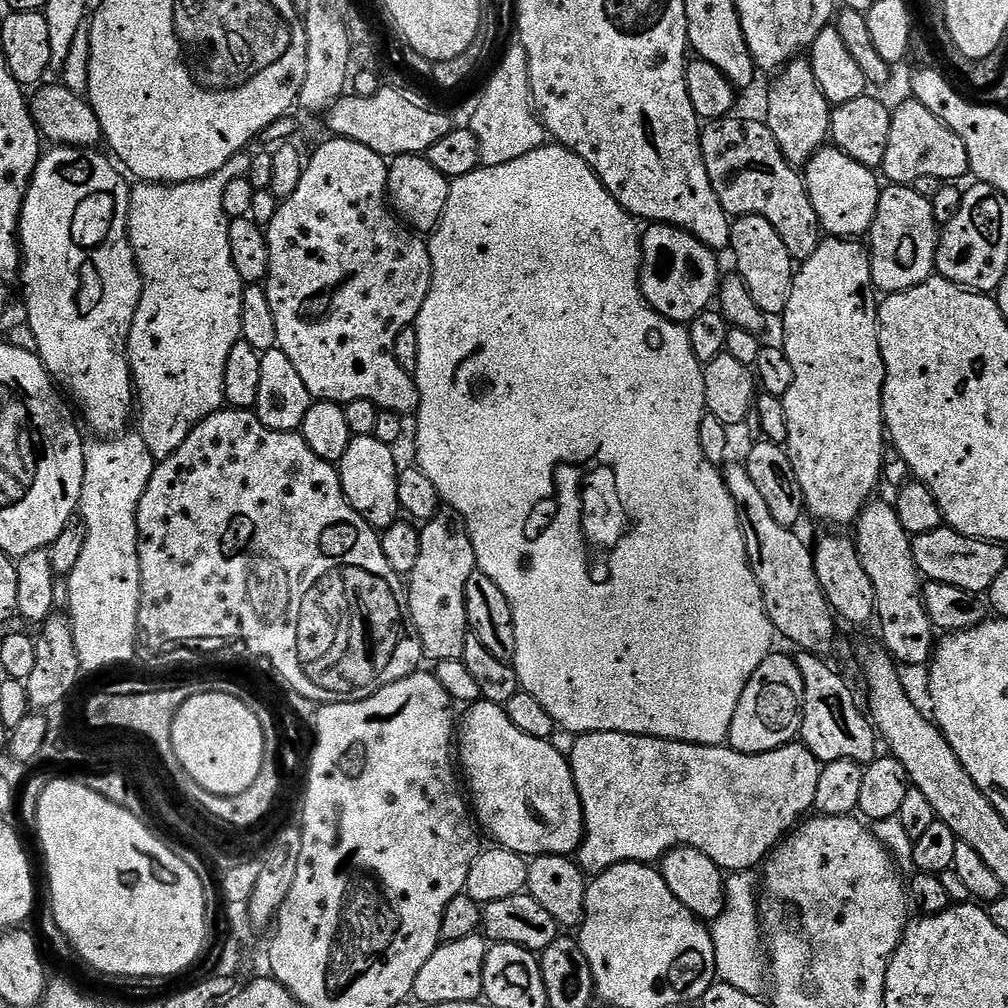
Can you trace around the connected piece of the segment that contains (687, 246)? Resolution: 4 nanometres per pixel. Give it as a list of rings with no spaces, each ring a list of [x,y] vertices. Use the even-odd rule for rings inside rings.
[[[649,223],[640,242],[640,289],[646,302],[663,319],[687,325],[698,314],[709,311],[717,299],[722,271],[716,260],[717,253],[698,242],[694,234],[669,224]]]

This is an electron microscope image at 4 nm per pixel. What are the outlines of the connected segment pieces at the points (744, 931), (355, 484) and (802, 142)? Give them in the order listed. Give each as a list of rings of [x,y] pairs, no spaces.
[[[737,872],[727,877],[724,886],[724,912],[711,925],[714,942],[716,974],[721,984],[729,984],[742,994],[760,996],[766,988],[766,977],[770,972],[770,960],[760,949],[762,936],[762,908],[758,903],[758,880],[748,872]]]
[[[353,436],[346,454],[338,461],[342,490],[350,506],[371,528],[383,530],[395,524],[401,515],[398,502],[398,474],[393,445],[378,442],[373,436]]]
[[[811,59],[791,60],[773,80],[776,81],[768,88],[768,109],[762,113],[762,116],[768,125],[770,134],[774,134],[774,142],[778,142],[786,162],[800,170],[808,165],[810,158],[814,158],[816,152],[829,143],[833,105],[828,103],[826,94],[822,94],[822,86],[818,86],[818,78],[814,78]]]

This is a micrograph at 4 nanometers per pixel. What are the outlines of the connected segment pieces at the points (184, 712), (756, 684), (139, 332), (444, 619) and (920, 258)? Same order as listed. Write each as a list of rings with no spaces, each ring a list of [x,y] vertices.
[[[198,693],[178,710],[173,720],[174,754],[191,778],[215,796],[237,796],[254,786],[254,778],[262,770],[264,738],[262,726],[255,714],[242,701],[228,693]]]
[[[769,654],[754,670],[738,710],[734,710],[734,722],[730,722],[727,743],[736,752],[757,756],[770,750],[778,750],[783,744],[791,744],[800,735],[800,723],[804,717],[804,683],[795,659],[789,656]]]
[[[248,150],[234,154],[222,170],[201,180],[181,184],[140,182],[131,189],[128,241],[134,250],[144,289],[134,314],[134,326],[130,326],[128,361],[138,420],[140,416],[138,431],[142,442],[146,442],[146,450],[150,450],[158,462],[170,458],[205,418],[221,411],[226,404],[226,358],[230,358],[230,350],[241,340],[242,294],[246,285],[238,278],[238,270],[234,270],[234,258],[230,258],[230,218],[226,206],[222,206],[222,198],[234,178],[248,175],[252,157],[253,153]]]
[[[436,515],[433,520],[423,521],[420,528],[422,546],[418,549],[418,563],[407,577],[408,612],[412,615],[412,625],[420,635],[420,644],[424,648],[425,657],[432,662],[441,660],[463,660],[466,650],[466,638],[470,634],[468,615],[466,614],[466,582],[472,572],[477,571],[474,546],[468,537],[468,529],[455,515]]]
[[[888,184],[878,198],[878,210],[870,233],[873,285],[881,293],[891,294],[910,290],[927,280],[936,267],[937,239],[938,225],[932,202],[922,198],[915,187]]]

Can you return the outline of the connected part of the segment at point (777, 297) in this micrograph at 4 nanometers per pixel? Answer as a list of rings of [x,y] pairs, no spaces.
[[[738,216],[732,220],[732,242],[730,252],[736,255],[735,271],[746,282],[746,290],[750,290],[750,298],[754,298],[758,310],[762,310],[769,318],[783,317],[786,310],[786,302],[790,302],[790,290],[792,289],[792,277],[794,275],[794,261],[790,250],[786,250],[786,242],[778,238],[778,230],[766,222],[761,216]]]

